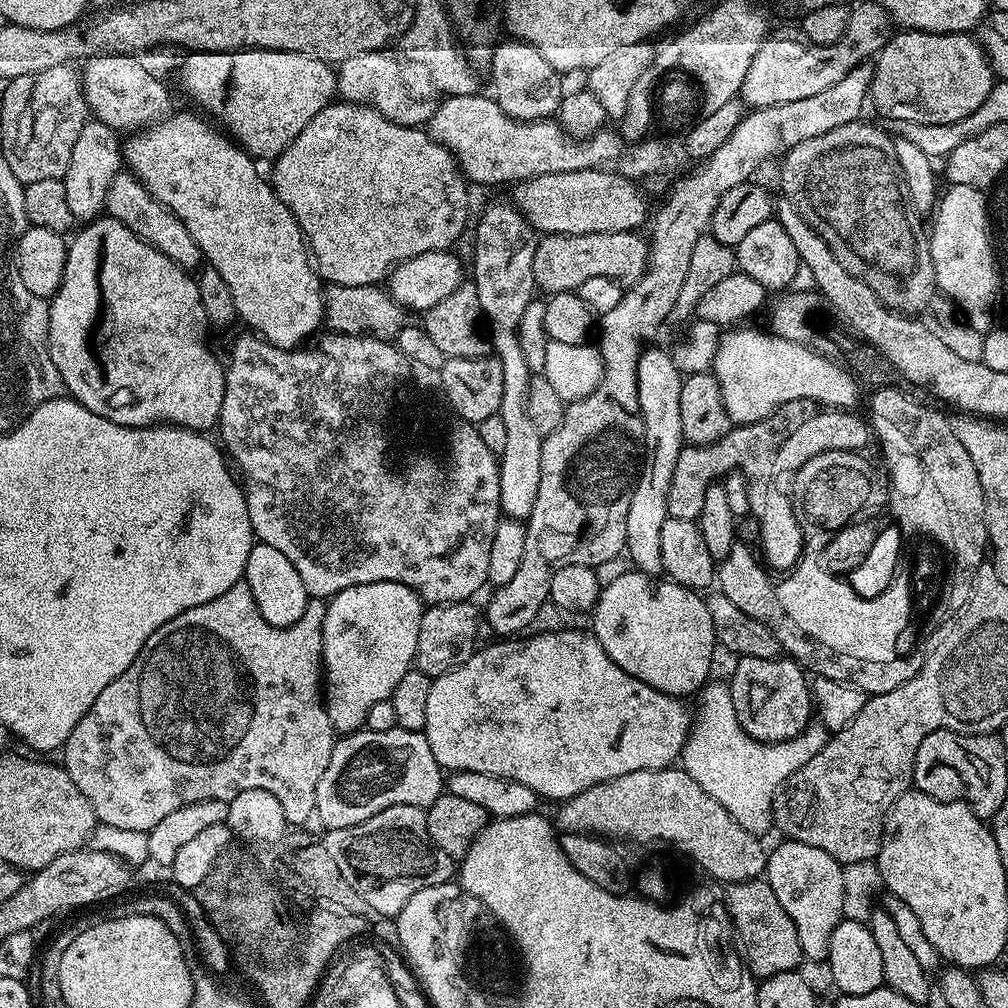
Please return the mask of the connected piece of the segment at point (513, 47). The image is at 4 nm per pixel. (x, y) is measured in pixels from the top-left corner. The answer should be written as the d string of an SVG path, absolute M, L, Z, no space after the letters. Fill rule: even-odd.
M508 38L497 43L490 52L490 73L492 72L493 102L510 118L515 120L546 120L555 117L566 91L561 73L557 72L534 46L522 40Z

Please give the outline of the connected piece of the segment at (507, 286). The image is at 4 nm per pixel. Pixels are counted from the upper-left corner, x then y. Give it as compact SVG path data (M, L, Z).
M496 200L484 208L480 221L476 224L476 249L472 252L472 264L470 260L470 276L478 290L478 302L482 313L483 323L486 325L487 335L490 337L490 348L502 366L502 406L499 416L506 425L506 450L498 458L500 466L500 511L505 517L527 521L528 516L534 510L534 502L538 498L538 482L542 482L542 442L544 437L540 435L538 426L530 418L528 409L528 391L534 373L528 369L526 357L522 354L522 342L518 342L518 322L522 322L522 314L526 306L534 298L537 291L534 278L534 250L538 233L524 215L516 207L515 203L504 200Z

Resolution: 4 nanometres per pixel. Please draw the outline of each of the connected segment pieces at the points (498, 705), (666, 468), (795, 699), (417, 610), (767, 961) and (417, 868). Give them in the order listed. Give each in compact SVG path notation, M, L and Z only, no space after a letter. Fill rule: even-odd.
M564 628L561 632L540 632L537 636L525 635L523 638L504 638L500 644L488 644L477 647L466 662L459 664L454 670L435 677L430 686L430 695L426 702L426 722L424 723L424 737L430 742L430 750L434 750L434 758L440 763L441 769L449 773L477 772L490 774L498 778L506 778L514 782L522 782L522 786L530 786L537 797L548 800L564 800L570 802L590 790L595 784L618 778L622 774L634 774L638 770L655 770L667 768L677 763L678 757L684 751L684 744L694 727L694 716L688 713L688 708L679 696L667 696L654 686L646 686L634 674L626 674L606 650L602 650L602 642L592 635L591 631L579 632L576 628Z
M645 347L638 358L638 402L640 403L640 417L644 423L642 452L646 459L639 469L636 484L632 488L630 510L626 510L626 542L624 547L627 559L639 571L649 574L659 573L664 566L662 562L662 522L666 522L669 518L670 478L674 478L674 465L678 463L678 454L686 447L686 441L682 434L682 409L678 406L680 399L682 399L682 374L674 366L671 355L667 351L663 352L660 348Z
M741 656L735 663L730 687L734 710L745 734L760 744L782 744L801 735L814 716L810 680L805 669L791 658L767 660Z
M370 582L342 590L327 601L327 606L326 622L322 628L324 708L330 714L330 722L337 733L358 732L368 723L370 706L391 700L394 686L402 682L402 674L414 667L418 626L422 626L422 614L426 605L414 589L398 582Z
M757 878L728 884L722 895L728 919L732 921L738 955L753 977L763 978L783 972L794 972L801 967L804 955L802 946L798 946L798 930L794 930L790 914L782 910L782 902L778 902L778 894L774 894L767 879Z
M390 806L366 818L366 822L345 828L329 828L323 833L322 841L331 849L336 863L343 869L347 887L353 888L377 916L399 916L402 906L406 906L406 902L410 902L418 890L426 890L426 886L447 885L454 876L454 857L434 846L426 830L426 811L418 806Z

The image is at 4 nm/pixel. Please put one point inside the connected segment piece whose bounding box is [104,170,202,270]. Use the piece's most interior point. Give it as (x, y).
(127, 201)

